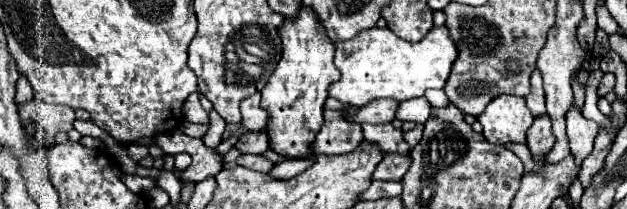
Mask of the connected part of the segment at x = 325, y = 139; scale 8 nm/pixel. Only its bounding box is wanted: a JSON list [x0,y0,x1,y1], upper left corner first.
[312,111,362,155]

